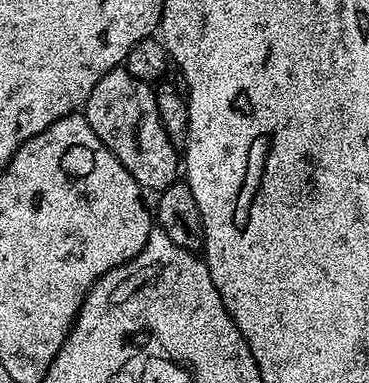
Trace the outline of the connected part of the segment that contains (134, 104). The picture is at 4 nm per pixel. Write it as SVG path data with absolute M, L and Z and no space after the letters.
M124 69L109 71L91 89L83 114L87 125L106 149L135 177L146 192L160 193L179 179L179 151L161 124L154 88L139 82Z

